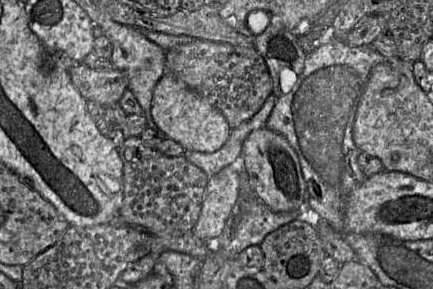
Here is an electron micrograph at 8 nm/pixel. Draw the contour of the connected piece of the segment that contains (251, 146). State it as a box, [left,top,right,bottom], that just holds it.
[242,127,308,211]

